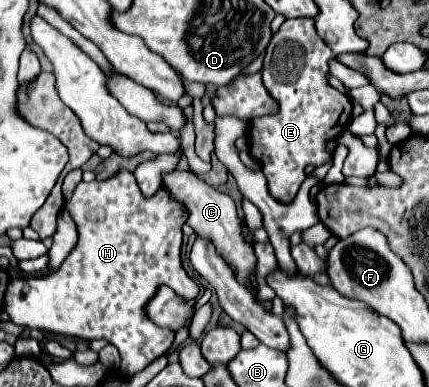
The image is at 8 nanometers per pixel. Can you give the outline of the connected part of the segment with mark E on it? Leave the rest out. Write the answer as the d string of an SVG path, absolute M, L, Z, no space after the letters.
M290 18L290 20L286 20L280 26L280 30L272 36L272 40L266 48L264 66L262 66L262 80L264 80L264 86L270 92L270 96L274 100L278 100L280 110L278 110L278 114L260 116L260 118L254 118L250 122L248 144L250 144L252 156L262 164L262 172L268 180L270 196L278 202L292 202L300 184L304 182L304 168L308 164L318 168L318 166L330 162L330 154L324 152L324 144L328 140L336 138L348 126L352 102L350 102L348 94L344 94L344 92L340 92L340 90L336 90L328 84L328 76L330 76L328 60L332 60L332 58L336 58L336 54L316 34L312 18Z

